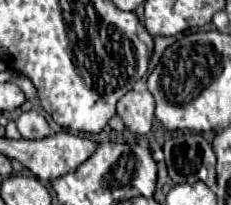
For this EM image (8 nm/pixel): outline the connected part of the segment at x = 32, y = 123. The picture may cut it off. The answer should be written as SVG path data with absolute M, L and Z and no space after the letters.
M26 111L18 117L18 131L24 139L44 139L50 135L48 121L38 111Z

